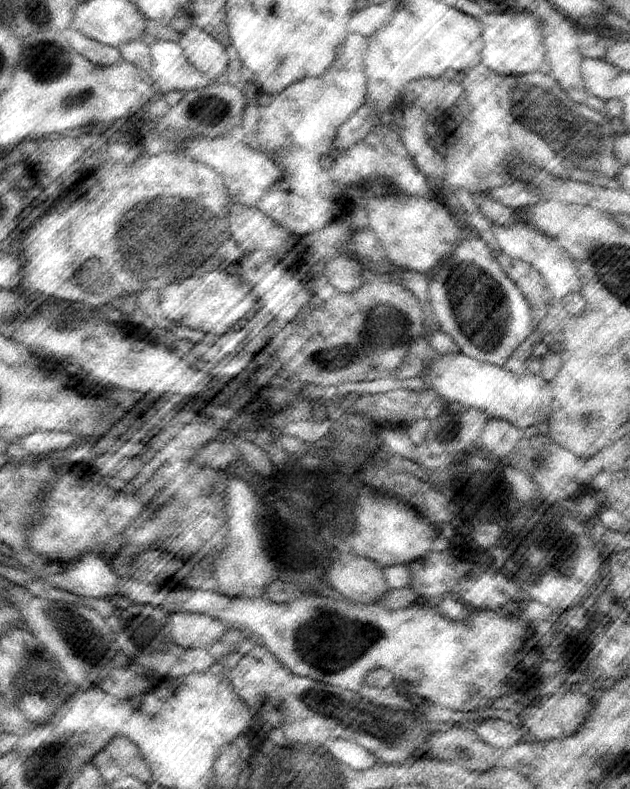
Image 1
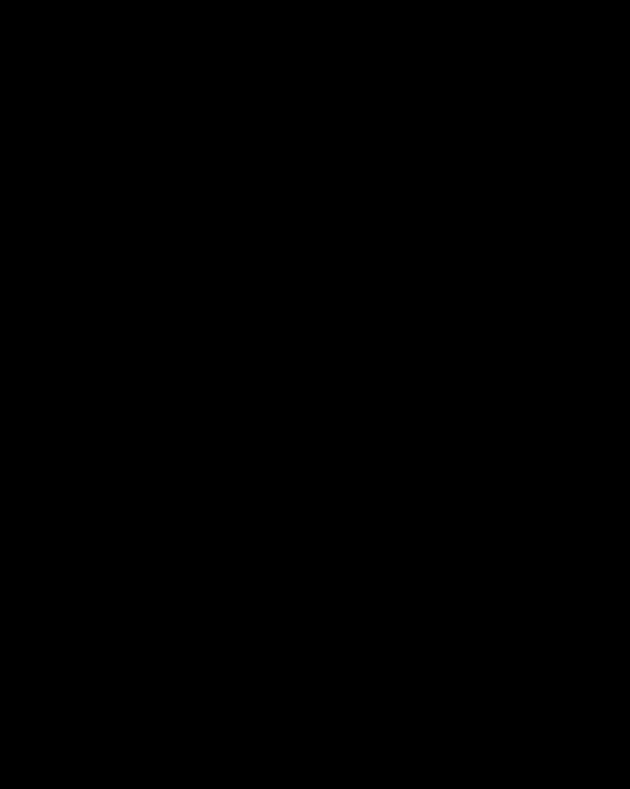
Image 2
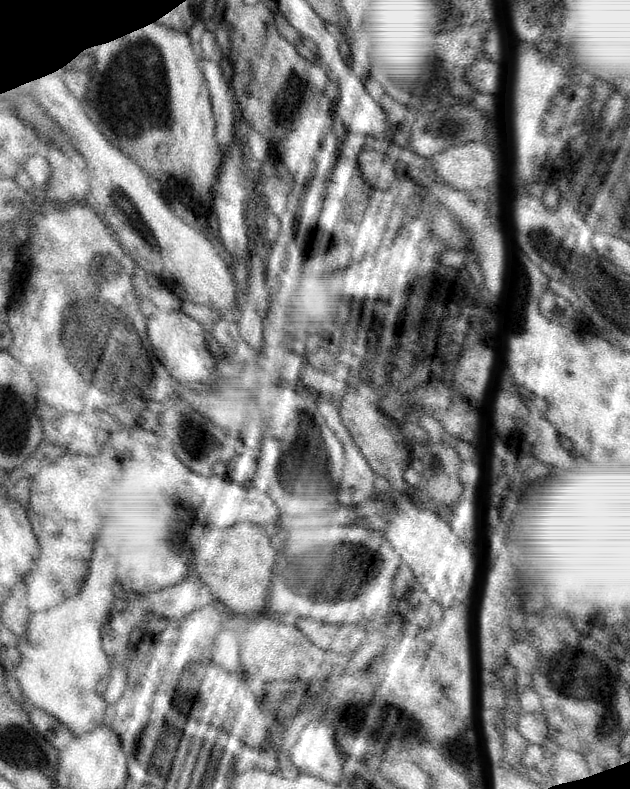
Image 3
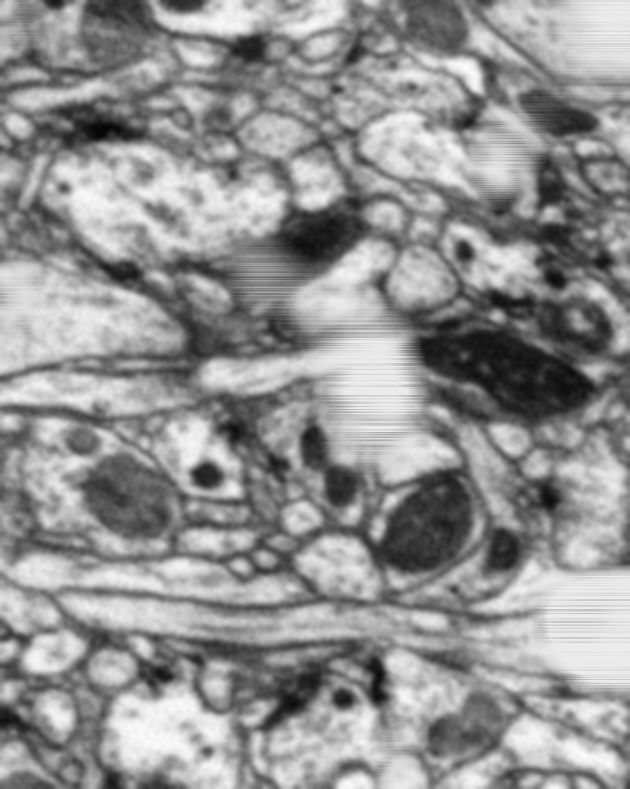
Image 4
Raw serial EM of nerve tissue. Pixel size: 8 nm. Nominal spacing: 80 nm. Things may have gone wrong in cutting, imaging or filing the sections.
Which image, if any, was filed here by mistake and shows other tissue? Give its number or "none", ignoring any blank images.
none

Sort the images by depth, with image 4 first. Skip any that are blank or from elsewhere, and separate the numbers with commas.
4, 1, 3

